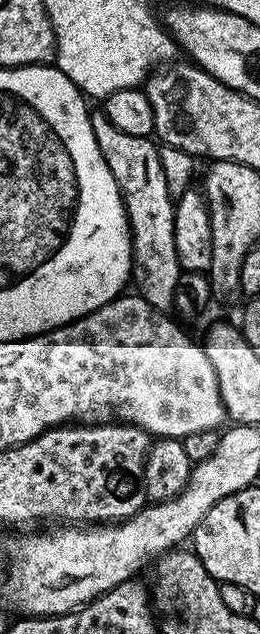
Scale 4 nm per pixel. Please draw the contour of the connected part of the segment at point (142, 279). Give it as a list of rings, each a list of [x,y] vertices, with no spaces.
[[[91,112],[90,122],[96,135],[96,143],[100,147],[100,155],[104,155],[116,179],[130,220],[130,238],[134,252],[132,285],[138,288],[135,290],[151,307],[169,310],[174,303],[178,277],[184,270],[176,255],[174,238],[176,201],[170,196],[168,183],[164,183],[164,167],[160,167],[159,146],[151,138],[127,135],[120,131],[112,123],[108,123],[105,112]]]

